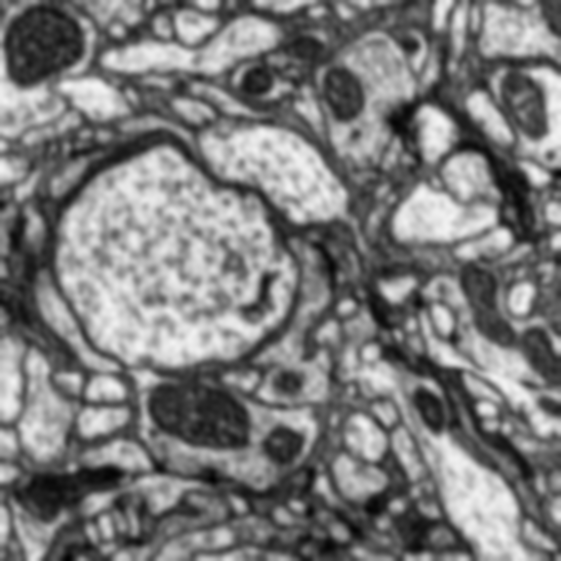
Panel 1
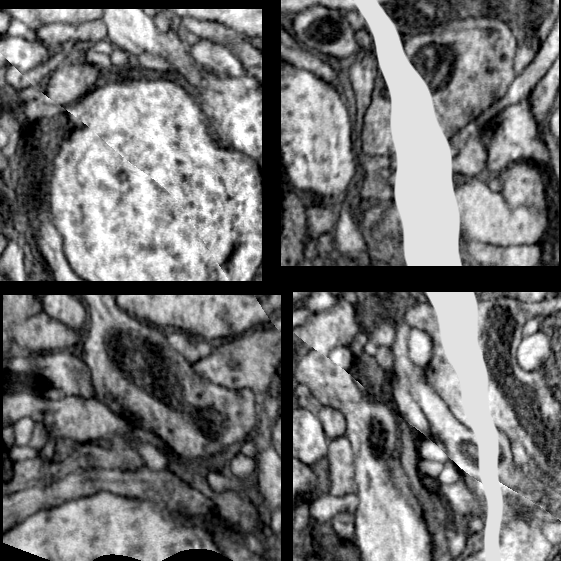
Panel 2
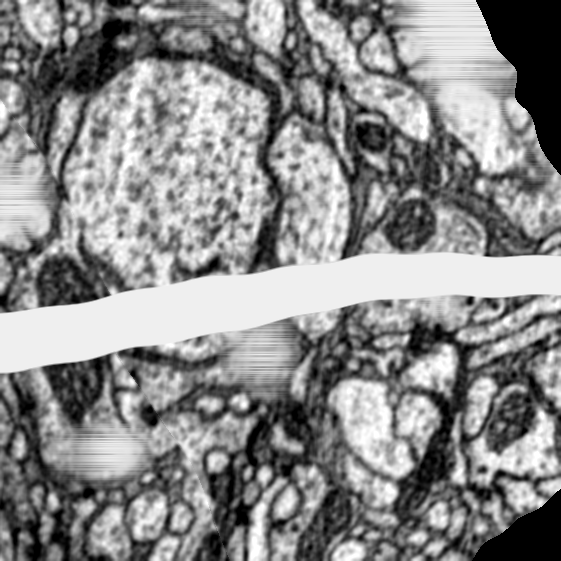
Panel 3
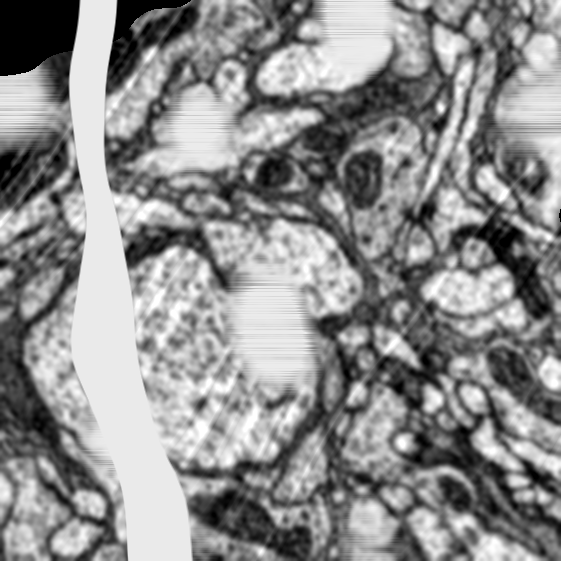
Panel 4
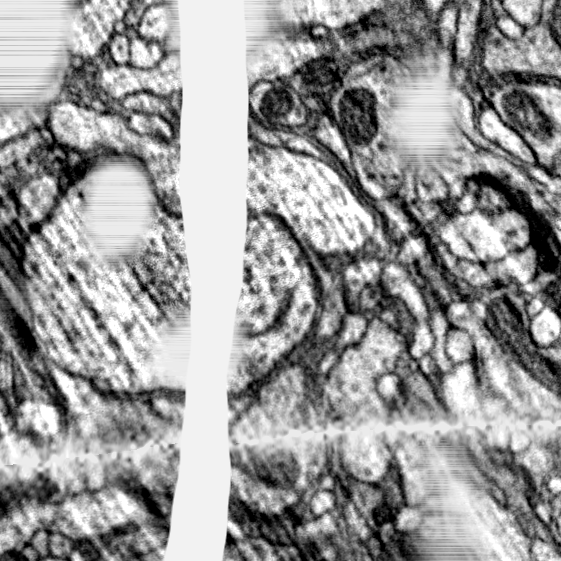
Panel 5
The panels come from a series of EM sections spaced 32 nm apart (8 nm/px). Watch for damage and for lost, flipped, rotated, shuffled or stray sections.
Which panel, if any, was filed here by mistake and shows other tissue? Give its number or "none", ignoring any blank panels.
none

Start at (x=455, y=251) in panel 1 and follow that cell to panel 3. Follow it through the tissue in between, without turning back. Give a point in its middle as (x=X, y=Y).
(x=372, y=491)

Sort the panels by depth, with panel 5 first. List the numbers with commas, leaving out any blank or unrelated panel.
5, 4, 2, 3, 1

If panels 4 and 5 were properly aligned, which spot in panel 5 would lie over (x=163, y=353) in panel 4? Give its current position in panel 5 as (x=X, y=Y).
(x=99, y=271)

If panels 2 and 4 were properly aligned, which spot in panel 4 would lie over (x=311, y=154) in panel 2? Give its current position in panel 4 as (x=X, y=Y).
(x=318, y=284)

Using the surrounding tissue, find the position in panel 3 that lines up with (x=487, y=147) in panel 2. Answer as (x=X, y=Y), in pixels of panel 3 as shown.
(x=408, y=362)

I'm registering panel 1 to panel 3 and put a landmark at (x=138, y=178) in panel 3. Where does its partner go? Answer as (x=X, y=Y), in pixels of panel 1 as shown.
(x=148, y=291)

